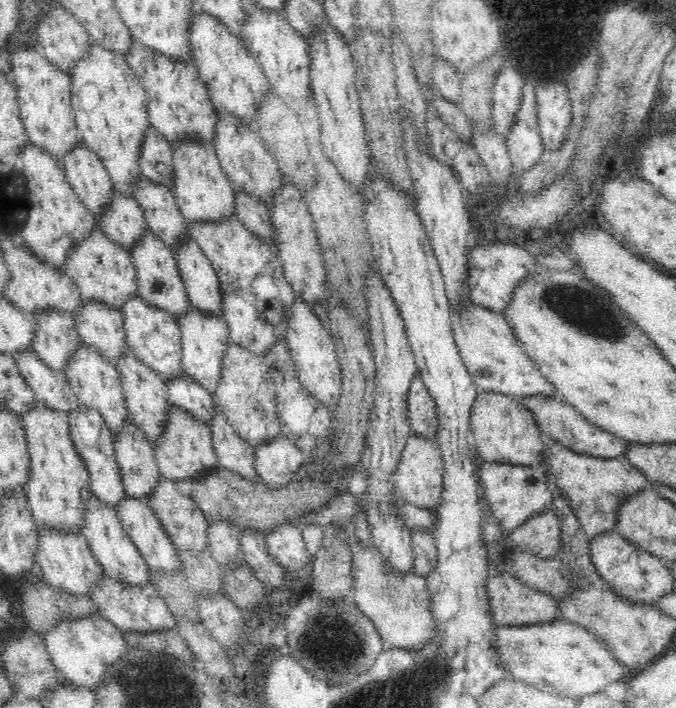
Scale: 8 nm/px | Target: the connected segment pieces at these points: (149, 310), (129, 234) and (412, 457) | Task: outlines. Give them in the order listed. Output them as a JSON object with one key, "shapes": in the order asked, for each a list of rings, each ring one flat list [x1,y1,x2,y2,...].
{"shapes":[[[136,294,121,310,126,330,126,342,134,355,146,367,150,367,164,378,178,378,185,374,182,369,182,331,170,313,146,303]],[[112,190,112,204,100,214,97,227,118,246,129,251,148,232,144,211,132,194]],[[412,434,402,450,402,458,398,462,396,474,392,476,392,482,396,485,396,489,400,491,400,496,407,503,414,506,433,509,442,500,443,485,443,458,436,442]]]}

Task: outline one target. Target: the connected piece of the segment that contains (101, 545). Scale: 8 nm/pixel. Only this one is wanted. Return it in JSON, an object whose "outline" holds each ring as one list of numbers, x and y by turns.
{"outline":[[92,496,86,504,86,516,80,533,86,537,90,550,96,560,102,565,108,577,117,578,129,586,142,588,152,581,153,575,146,564,146,559,140,555,134,541,124,531,122,521,116,515,116,509,102,502,98,497]]}

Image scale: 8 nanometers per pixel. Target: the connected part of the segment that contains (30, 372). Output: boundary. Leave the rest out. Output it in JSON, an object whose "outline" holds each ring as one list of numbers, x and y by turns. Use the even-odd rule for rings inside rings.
{"outline":[[32,350,12,356,22,377,34,391,37,402,67,413,80,406,63,371,56,371,44,365,44,362]]}

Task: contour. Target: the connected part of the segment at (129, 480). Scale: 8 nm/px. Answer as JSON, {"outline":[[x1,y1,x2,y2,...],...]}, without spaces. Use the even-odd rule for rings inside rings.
{"outline":[[128,418,125,430,114,436,114,454,127,496,145,499,162,479,153,445]]}

